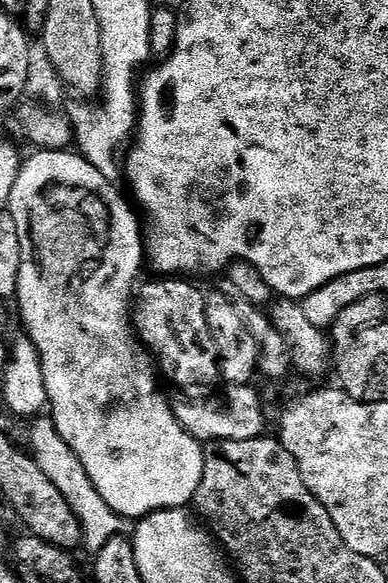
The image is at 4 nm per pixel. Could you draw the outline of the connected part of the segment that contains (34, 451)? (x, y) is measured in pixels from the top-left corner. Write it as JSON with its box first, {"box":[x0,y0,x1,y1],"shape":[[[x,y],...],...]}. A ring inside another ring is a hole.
{"box":[30,417,134,555],"shape":[[[38,417],[31,422],[30,429],[30,455],[38,463],[38,467],[45,472],[46,477],[58,491],[62,492],[63,498],[70,504],[79,525],[83,529],[83,548],[89,550],[89,554],[95,555],[99,552],[109,539],[116,536],[127,536],[134,529],[133,522],[129,518],[121,517],[113,512],[105,500],[98,495],[97,489],[90,483],[85,468],[81,461],[74,455],[72,449],[62,439],[57,431],[56,425],[50,417]]]}

